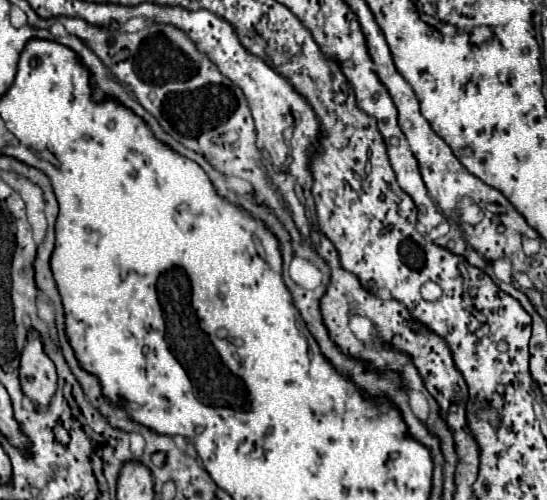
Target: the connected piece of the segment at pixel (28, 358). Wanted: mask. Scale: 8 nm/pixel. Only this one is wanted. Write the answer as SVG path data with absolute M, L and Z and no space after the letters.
M34 330L28 332L28 346L20 358L20 386L24 396L36 406L46 408L56 392L56 368L44 352L44 346Z

